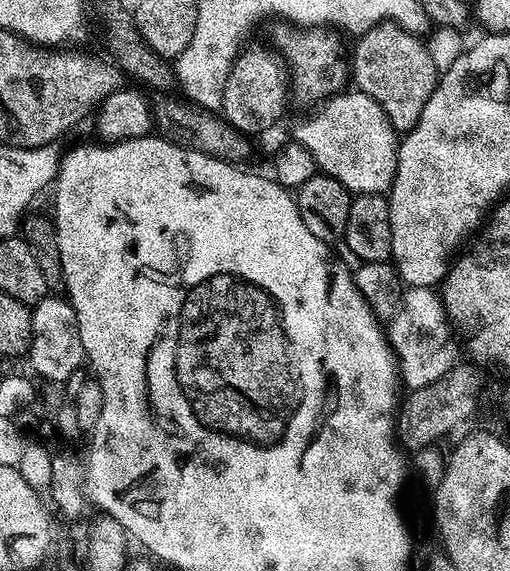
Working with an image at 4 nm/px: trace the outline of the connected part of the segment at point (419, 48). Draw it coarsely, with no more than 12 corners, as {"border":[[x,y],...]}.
{"border":[[385,22],[355,44],[350,76],[397,133],[438,79],[425,41]]}

